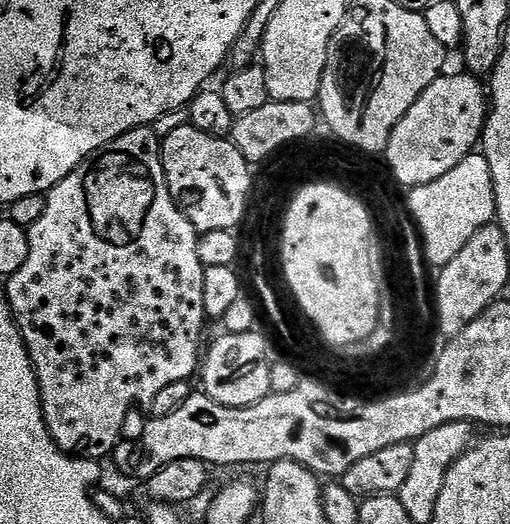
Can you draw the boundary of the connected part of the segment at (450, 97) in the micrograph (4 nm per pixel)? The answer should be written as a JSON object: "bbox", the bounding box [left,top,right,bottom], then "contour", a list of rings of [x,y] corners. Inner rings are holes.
{"bbox":[386,74,490,184],"contour":[[[442,74],[434,83],[423,92],[410,106],[410,110],[398,122],[398,126],[392,132],[392,137],[388,142],[386,156],[392,159],[392,167],[396,169],[396,174],[404,181],[411,184],[420,181],[430,182],[433,176],[438,176],[445,169],[458,166],[462,158],[466,158],[481,143],[484,131],[484,122],[488,119],[490,111],[490,100],[486,95],[479,79],[471,74],[464,76],[448,76]]]}

